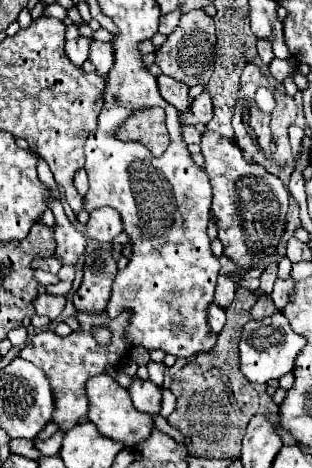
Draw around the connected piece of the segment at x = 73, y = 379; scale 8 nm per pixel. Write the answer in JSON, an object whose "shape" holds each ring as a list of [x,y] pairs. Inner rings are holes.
{"shape":[[[76,312],[76,318],[80,322],[80,328],[72,332],[66,338],[60,338],[54,332],[40,332],[32,336],[26,346],[20,350],[20,358],[36,364],[46,372],[50,378],[50,384],[54,388],[54,400],[56,400],[56,410],[54,410],[54,422],[62,426],[64,430],[70,430],[72,426],[78,424],[80,416],[86,416],[88,412],[88,396],[86,396],[86,380],[90,376],[102,374],[106,368],[120,368],[126,362],[126,356],[130,354],[132,344],[122,336],[116,334],[110,342],[110,346],[98,346],[96,340],[92,338],[90,330],[94,326],[106,326],[110,330],[122,330],[124,332],[124,314],[110,320],[106,312],[102,314],[92,314],[92,312]]]}

